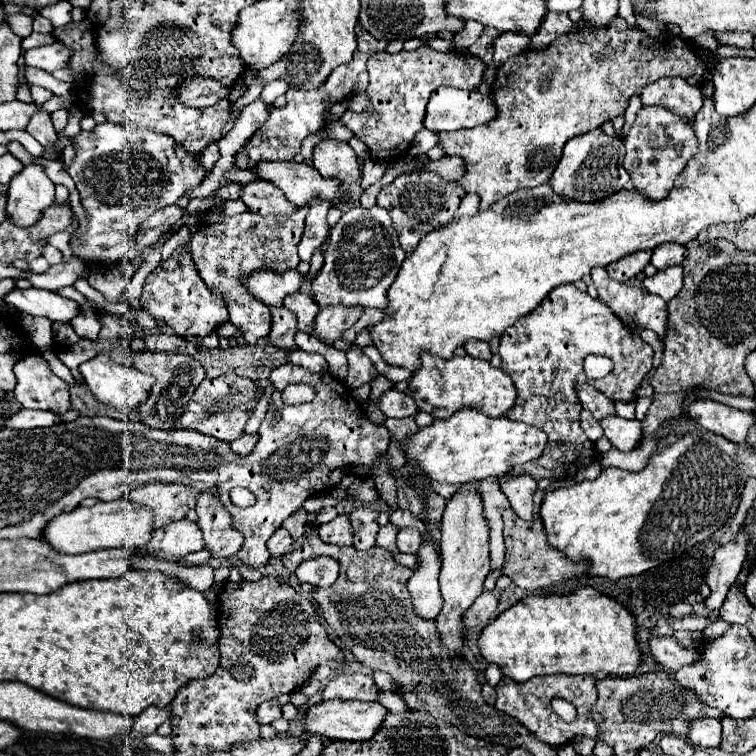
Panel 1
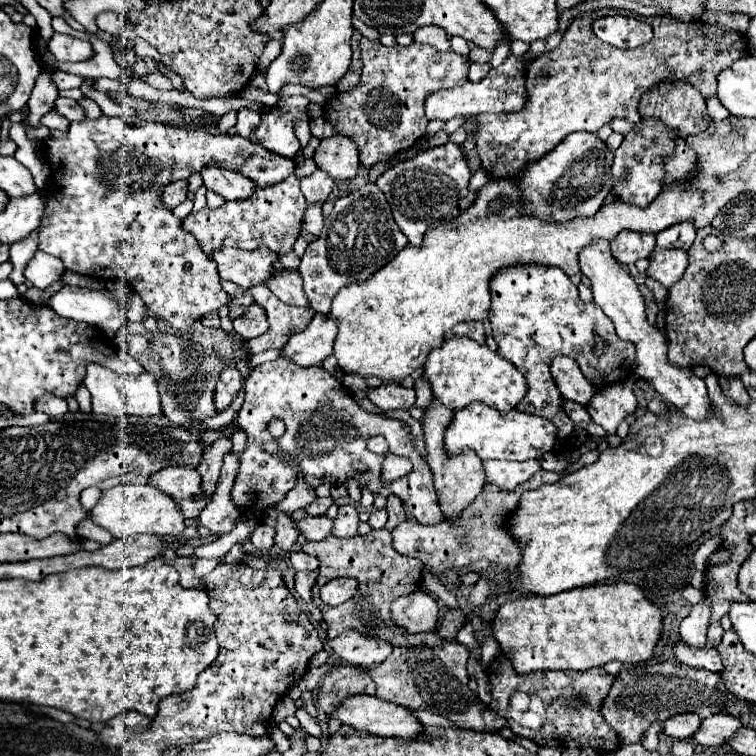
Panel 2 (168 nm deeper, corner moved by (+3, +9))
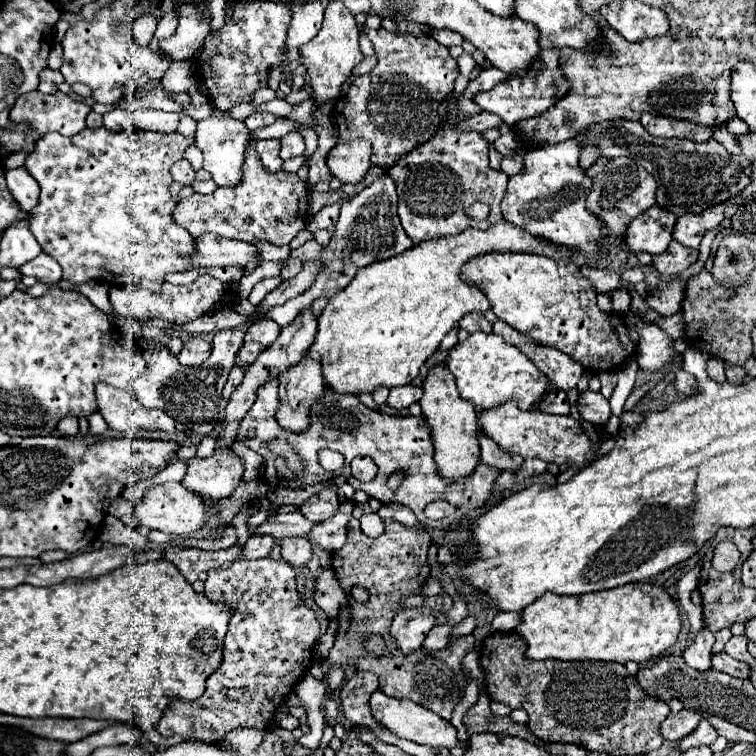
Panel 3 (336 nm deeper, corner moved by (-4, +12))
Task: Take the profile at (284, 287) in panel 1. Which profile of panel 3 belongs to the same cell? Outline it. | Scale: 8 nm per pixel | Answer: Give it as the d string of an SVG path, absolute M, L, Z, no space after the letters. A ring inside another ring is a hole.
M192 236L196 240L196 252L192 254L192 268L208 266L230 266L238 264L244 268L252 258L258 258L258 252L252 244L224 238L224 236Z

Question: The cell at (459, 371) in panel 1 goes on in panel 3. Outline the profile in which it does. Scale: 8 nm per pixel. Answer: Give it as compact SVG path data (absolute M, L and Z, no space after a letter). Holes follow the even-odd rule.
M470 334L464 344L456 344L450 350L448 368L456 378L460 396L476 406L482 406L482 410L496 408L508 400L516 400L520 410L530 410L550 386L544 372L540 372L524 352L496 334Z

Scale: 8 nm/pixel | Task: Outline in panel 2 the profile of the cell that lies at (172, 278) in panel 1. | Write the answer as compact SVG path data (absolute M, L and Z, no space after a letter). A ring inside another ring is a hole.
M101 115L99 119L83 119L81 123L71 123L69 129L63 133L63 131L51 131L51 135L45 139L45 149L47 149L47 161L51 165L51 179L53 179L53 185L57 183L61 187L61 193L55 197L55 193L47 193L47 209L45 209L45 215L47 217L47 225L41 227L41 233L39 233L39 249L43 249L45 253L51 253L51 255L57 255L63 265L75 273L83 273L83 275L97 275L97 279L103 279L103 281L109 281L109 279L121 279L121 281L129 281L135 291L141 295L141 299L145 301L147 309L151 311L151 315L155 317L161 317L165 319L167 323L171 323L173 329L189 329L193 323L197 323L203 315L211 313L211 311L217 311L221 309L223 305L227 305L229 301L229 295L223 291L221 287L221 277L217 275L217 265L213 263L213 259L205 257L205 253L201 251L197 239L193 239L193 235L181 231L181 219L177 219L171 211L167 211L165 207L159 207L161 205L161 195L163 195L163 187L177 181L177 179L189 179L191 175L195 173L201 173L203 167L209 167L209 165L217 165L217 167L227 167L227 169L235 169L239 173L243 173L245 177L253 179L259 187L271 187L273 183L281 183L281 179L289 177L289 175L295 175L295 169L297 169L297 163L293 159L285 159L277 153L271 153L271 151L265 151L265 147L257 145L257 143L251 143L249 139L243 139L239 135L211 135L211 133L203 133L203 131L187 131L187 129L181 129L181 127L169 127L169 125L163 125L163 123L149 123L149 121L141 121L137 117L107 117L107 115Z

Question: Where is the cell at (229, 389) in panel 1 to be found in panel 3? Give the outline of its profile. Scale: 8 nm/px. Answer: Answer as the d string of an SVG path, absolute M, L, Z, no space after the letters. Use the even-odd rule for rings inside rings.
M234 366L234 368L230 370L228 382L226 382L226 386L224 386L224 392L222 392L224 400L230 400L232 392L234 392L234 390L236 390L236 386L242 382L242 378L244 378L244 368L242 368L242 366Z

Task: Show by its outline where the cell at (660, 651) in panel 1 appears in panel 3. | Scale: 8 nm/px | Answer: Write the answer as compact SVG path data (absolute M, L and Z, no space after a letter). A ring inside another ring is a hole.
M726 652L716 654L716 656L712 658L712 668L718 670L718 672L736 676L736 678L750 678L750 668L748 668L748 664L742 664L742 662L738 662L738 660L734 660L734 658L728 656Z

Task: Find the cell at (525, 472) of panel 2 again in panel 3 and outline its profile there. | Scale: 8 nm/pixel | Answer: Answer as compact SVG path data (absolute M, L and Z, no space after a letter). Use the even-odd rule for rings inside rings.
M478 432L478 440L480 440L480 460L484 464L496 466L500 470L514 470L522 464L520 456L508 456L496 442L488 440L488 436L484 436L482 432Z

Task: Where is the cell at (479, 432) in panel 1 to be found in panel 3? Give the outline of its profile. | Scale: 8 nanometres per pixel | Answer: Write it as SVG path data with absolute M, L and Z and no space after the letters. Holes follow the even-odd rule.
M506 402L500 408L484 410L478 416L478 426L486 436L498 442L504 450L514 452L522 458L540 458L544 462L568 464L568 466L586 466L596 456L596 444L588 438L582 424L572 416L556 416L544 414L536 410L520 410L516 402Z

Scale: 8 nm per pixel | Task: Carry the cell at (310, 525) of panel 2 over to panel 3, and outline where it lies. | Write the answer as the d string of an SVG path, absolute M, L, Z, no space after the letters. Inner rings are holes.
M300 510L292 512L292 514L272 514L268 516L256 530L252 536L274 536L276 540L288 538L288 536L306 536L310 532L310 528L314 526L314 522L310 522Z

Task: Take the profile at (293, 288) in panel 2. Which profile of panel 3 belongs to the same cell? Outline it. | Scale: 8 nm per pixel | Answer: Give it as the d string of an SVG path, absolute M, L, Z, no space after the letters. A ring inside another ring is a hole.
M288 258L280 276L282 276L282 280L288 280L290 276L296 276L300 270L302 270L302 262L296 258Z

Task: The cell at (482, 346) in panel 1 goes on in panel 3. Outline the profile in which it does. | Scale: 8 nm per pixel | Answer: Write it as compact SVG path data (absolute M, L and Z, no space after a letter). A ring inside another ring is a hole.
M470 312L470 314L466 314L460 322L460 328L462 330L466 330L468 334L474 334L474 332L492 332L492 324L484 318L484 314L480 314L480 312Z

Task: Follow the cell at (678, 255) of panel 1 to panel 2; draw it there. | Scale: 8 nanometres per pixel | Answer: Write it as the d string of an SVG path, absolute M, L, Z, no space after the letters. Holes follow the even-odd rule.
M679 223L657 235L657 247L661 249L689 249L695 239L693 223Z

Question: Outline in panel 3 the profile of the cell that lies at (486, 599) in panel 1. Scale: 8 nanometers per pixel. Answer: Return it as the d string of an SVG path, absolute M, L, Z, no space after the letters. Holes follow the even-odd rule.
M448 624L434 626L428 632L426 640L424 640L424 648L428 648L428 650L444 650L448 646L448 642L450 642L450 634L452 634L452 626L448 626Z

